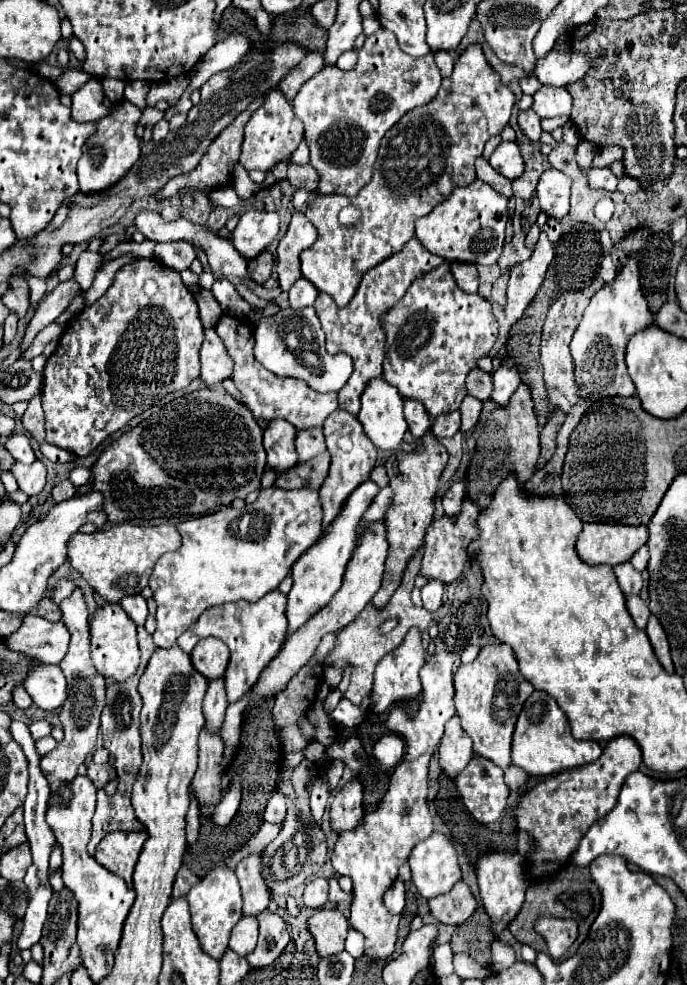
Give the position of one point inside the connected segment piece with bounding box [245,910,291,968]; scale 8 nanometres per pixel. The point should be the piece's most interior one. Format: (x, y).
(273, 935)

